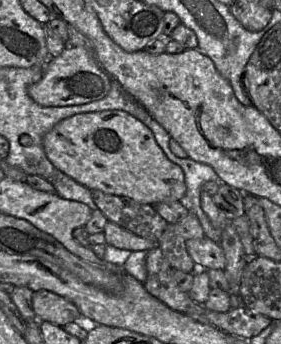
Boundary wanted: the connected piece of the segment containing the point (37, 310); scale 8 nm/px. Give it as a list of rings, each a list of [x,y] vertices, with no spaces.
[[[48,290],[33,293],[32,308],[37,321],[47,321],[60,327],[74,322],[81,316],[72,302]]]

